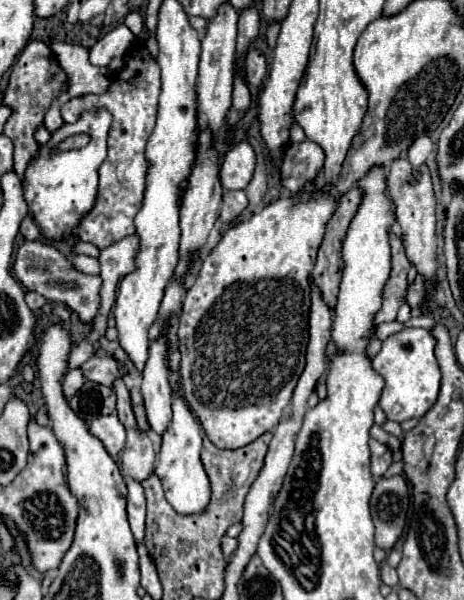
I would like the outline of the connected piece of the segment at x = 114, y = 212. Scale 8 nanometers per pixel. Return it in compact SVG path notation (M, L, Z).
M137 47L125 55L125 69L113 77L111 87L103 95L83 95L75 97L63 105L61 115L67 123L75 123L77 115L83 109L95 111L97 107L105 107L113 115L113 135L109 139L109 155L99 169L99 193L95 207L83 217L79 225L79 239L93 243L95 247L107 247L115 241L133 235L133 219L141 209L143 189L145 189L145 145L151 137L157 117L157 101L159 101L159 65L151 59L145 47Z

